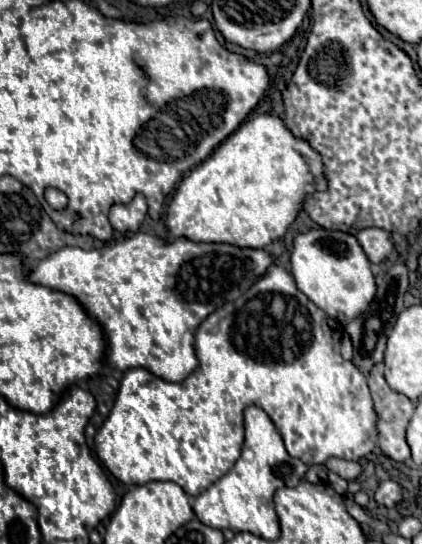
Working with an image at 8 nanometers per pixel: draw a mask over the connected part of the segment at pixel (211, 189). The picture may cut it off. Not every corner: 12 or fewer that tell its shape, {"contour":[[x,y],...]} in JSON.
{"contour":[[257,115],[179,183],[167,241],[263,249],[323,165]]}

